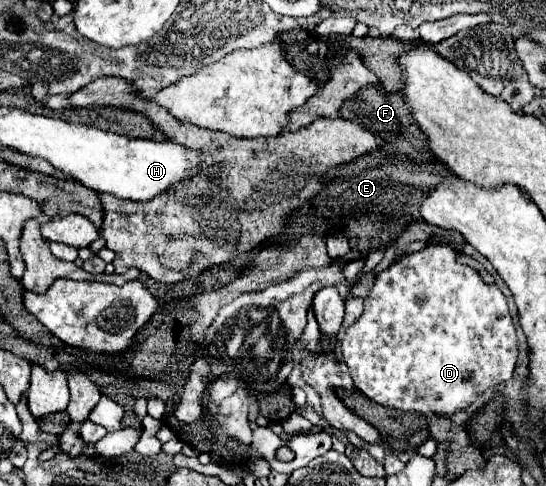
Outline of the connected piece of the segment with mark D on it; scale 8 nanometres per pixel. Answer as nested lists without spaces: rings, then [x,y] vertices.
[[[427,245],[421,251],[409,253],[403,259],[395,261],[389,269],[381,271],[377,275],[377,281],[375,281],[371,293],[365,297],[363,315],[353,325],[349,325],[345,329],[345,339],[341,343],[341,349],[343,349],[345,363],[349,367],[349,373],[353,377],[353,385],[363,395],[367,395],[371,401],[375,401],[383,407],[391,407],[391,409],[417,411],[417,413],[425,413],[425,415],[447,415],[447,417],[469,409],[487,389],[493,389],[495,385],[507,381],[513,375],[515,361],[517,361],[517,337],[515,337],[513,321],[509,317],[505,295],[497,289],[497,285],[483,283],[483,279],[479,277],[477,271],[473,271],[467,265],[457,263],[457,255],[449,245]]]

